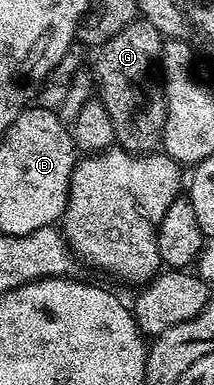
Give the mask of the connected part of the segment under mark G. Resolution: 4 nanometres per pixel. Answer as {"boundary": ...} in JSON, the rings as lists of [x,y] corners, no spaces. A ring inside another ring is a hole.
{"boundary":[[[140,17],[135,23],[127,23],[121,31],[114,33],[114,37],[110,37],[110,41],[103,43],[95,52],[96,64],[92,67],[92,75],[96,78],[95,94],[106,113],[110,113],[115,142],[126,151],[152,153],[161,142],[168,106],[163,94],[152,95],[150,88],[140,86],[157,66],[165,42],[158,29]]]}

